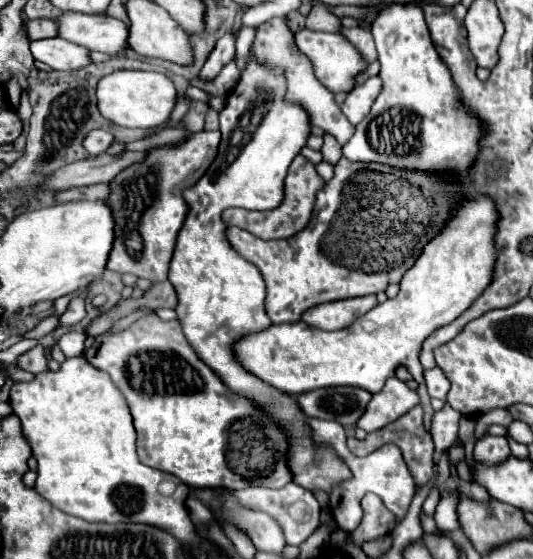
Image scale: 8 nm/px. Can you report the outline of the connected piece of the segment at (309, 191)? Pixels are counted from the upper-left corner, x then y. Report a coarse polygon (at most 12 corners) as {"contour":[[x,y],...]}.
{"contour":[[299,154],[279,208],[229,208],[222,219],[261,240],[307,228],[325,180]]}

